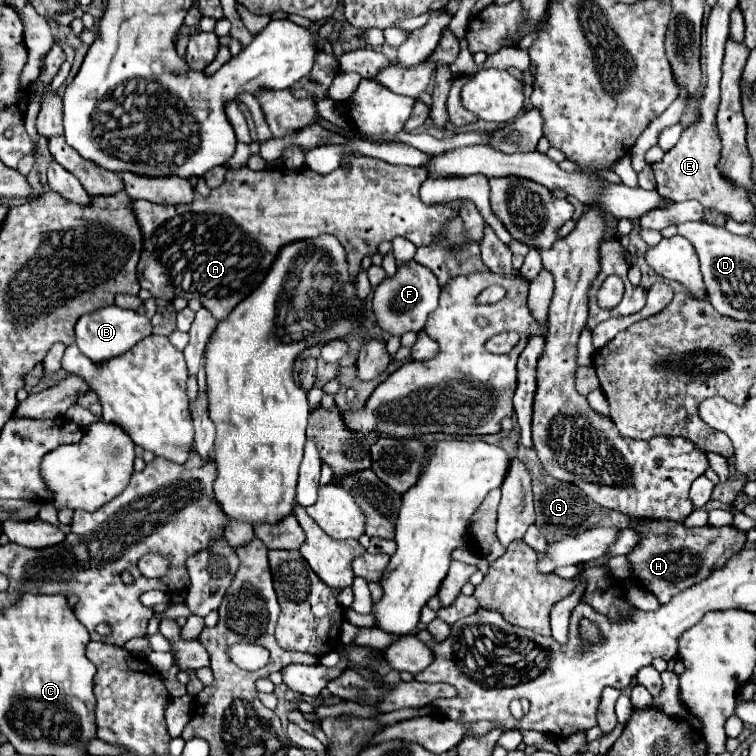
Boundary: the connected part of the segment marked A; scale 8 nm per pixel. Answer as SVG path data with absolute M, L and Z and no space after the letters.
M348 156L346 162L350 162L348 172L338 168L330 174L316 174L306 166L298 170L270 168L264 172L254 172L244 166L240 168L240 182L224 180L218 188L212 188L210 196L200 196L194 190L194 202L182 206L132 200L130 208L134 210L136 222L144 238L144 248L138 262L140 288L146 288L152 292L154 298L164 298L168 302L174 298L198 298L216 320L222 320L242 298L246 298L262 282L278 250L288 242L314 238L322 232L334 234L346 248L350 276L352 280L356 280L360 260L366 254L374 254L380 242L404 236L416 246L430 244L440 232L440 226L454 214L458 214L460 200L442 206L422 204L418 190L420 184L426 180L426 170L412 166L392 166L384 160L370 156Z

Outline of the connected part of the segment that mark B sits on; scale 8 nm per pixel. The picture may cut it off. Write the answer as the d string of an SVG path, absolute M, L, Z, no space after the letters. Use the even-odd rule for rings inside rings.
M108 306L90 314L84 314L76 324L76 344L84 356L88 356L92 362L102 362L114 356L120 356L134 348L142 338L152 334L150 318L144 314L138 314L134 310L124 310L118 306Z

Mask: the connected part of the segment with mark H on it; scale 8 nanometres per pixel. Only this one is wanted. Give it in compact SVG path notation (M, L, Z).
M648 520L646 524L636 526L636 530L642 534L642 540L628 554L628 560L636 576L658 598L660 604L670 602L682 590L708 578L714 570L736 556L746 542L746 534L734 526L684 528L684 524L672 520Z

